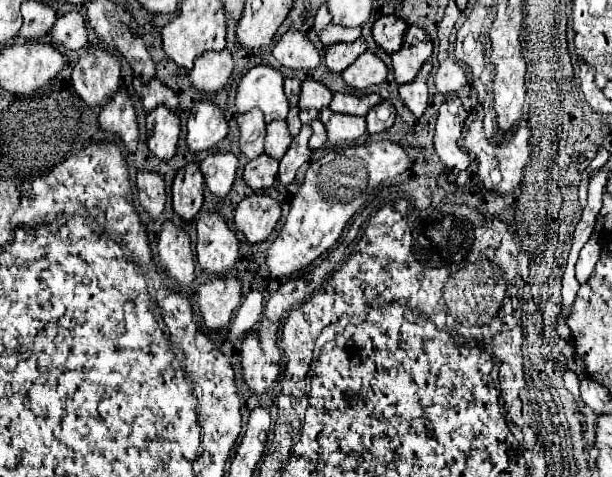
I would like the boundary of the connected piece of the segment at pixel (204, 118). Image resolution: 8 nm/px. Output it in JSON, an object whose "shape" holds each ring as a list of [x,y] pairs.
{"shape":[[[206,100],[196,102],[188,118],[188,134],[186,134],[188,150],[192,154],[210,150],[218,142],[222,142],[226,134],[228,134],[228,124],[224,120],[224,114],[212,102]]]}

